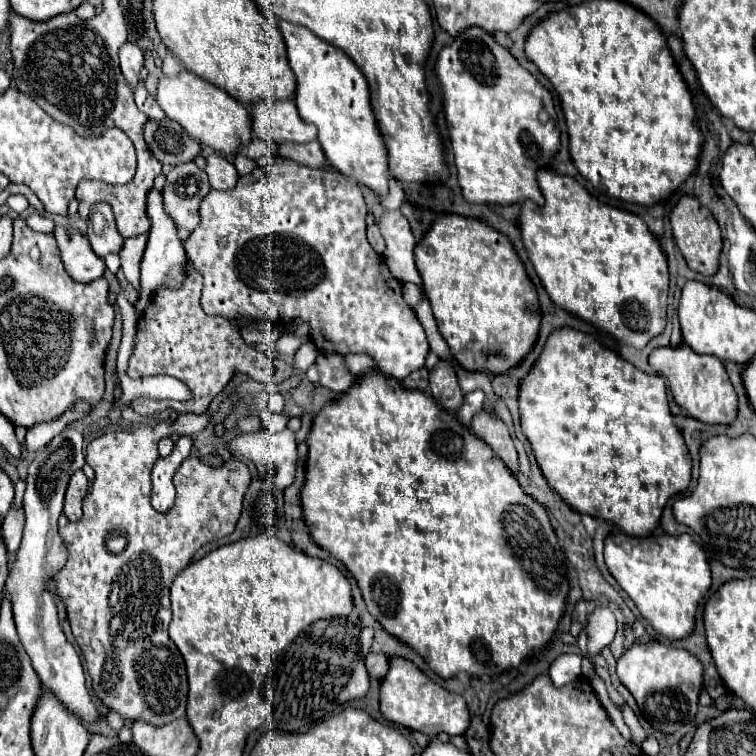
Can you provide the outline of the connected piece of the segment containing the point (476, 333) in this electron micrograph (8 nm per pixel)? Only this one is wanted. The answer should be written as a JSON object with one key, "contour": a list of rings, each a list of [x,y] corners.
{"contour":[[[439,215],[415,249],[423,291],[451,355],[467,371],[509,373],[537,341],[541,311],[537,291],[511,241],[485,221]]]}

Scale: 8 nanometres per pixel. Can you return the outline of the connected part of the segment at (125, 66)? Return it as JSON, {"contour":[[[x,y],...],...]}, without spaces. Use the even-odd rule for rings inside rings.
{"contour":[[[125,41],[125,45],[121,45],[119,49],[119,61],[121,61],[121,71],[127,79],[127,83],[135,89],[137,81],[139,81],[139,71],[143,67],[143,53],[137,45],[133,45],[131,41]]]}

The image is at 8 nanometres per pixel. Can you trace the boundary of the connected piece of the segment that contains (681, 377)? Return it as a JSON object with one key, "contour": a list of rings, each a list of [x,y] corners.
{"contour":[[[687,345],[659,347],[649,355],[649,365],[667,379],[673,399],[687,411],[689,417],[707,425],[731,425],[737,417],[737,393],[729,381],[725,365],[717,357],[705,357],[693,353]]]}

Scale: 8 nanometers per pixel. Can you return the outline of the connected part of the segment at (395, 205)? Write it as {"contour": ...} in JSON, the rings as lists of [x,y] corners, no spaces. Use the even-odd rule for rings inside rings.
{"contour":[[[391,179],[387,195],[381,197],[381,207],[387,209],[387,211],[393,211],[393,209],[399,209],[403,201],[405,201],[405,193],[401,189],[401,183],[395,181],[395,179]]]}

